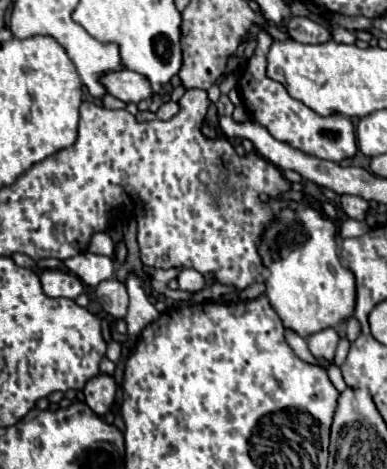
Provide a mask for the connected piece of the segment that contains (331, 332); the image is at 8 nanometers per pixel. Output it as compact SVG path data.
M325 328L307 338L307 346L309 346L311 354L317 358L321 368L327 368L327 364L333 360L337 342L339 342L339 336L337 336L335 328Z

